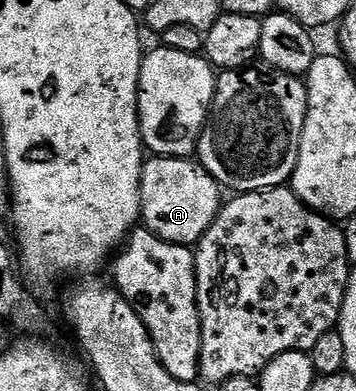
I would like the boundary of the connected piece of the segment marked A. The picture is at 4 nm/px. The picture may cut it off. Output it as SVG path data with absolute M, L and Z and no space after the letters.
M151 156L141 171L141 213L145 228L172 244L193 246L221 211L221 186L195 160Z

